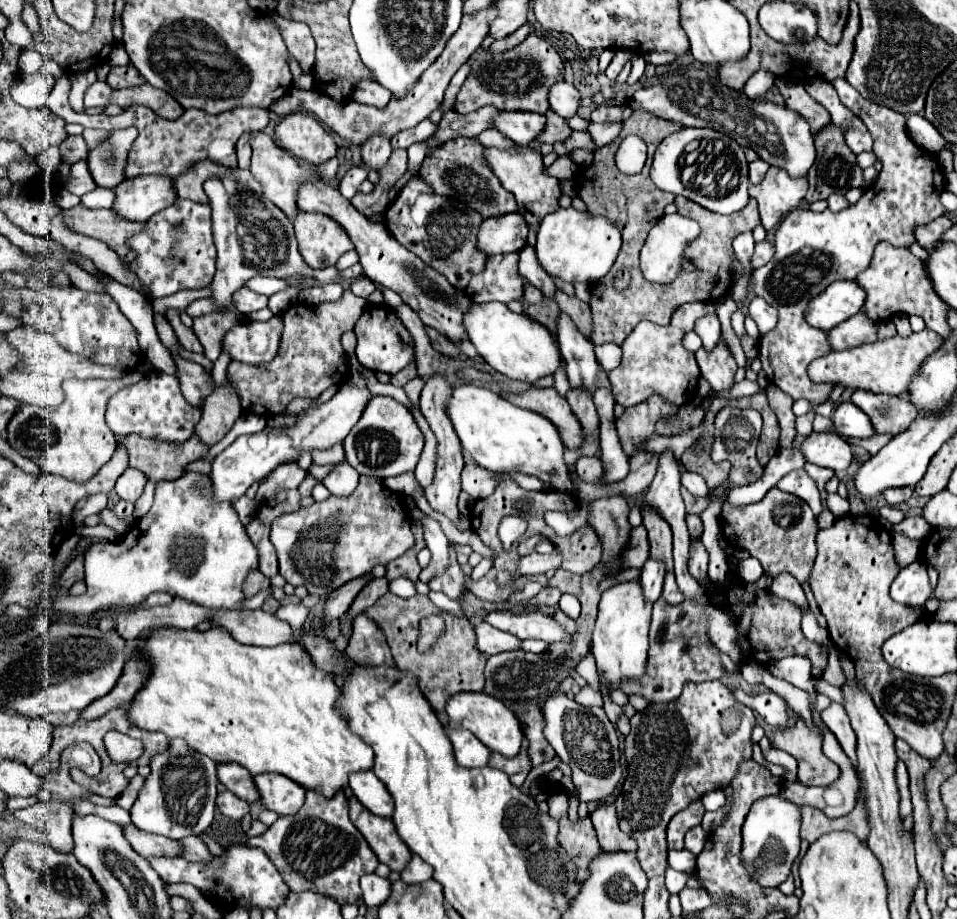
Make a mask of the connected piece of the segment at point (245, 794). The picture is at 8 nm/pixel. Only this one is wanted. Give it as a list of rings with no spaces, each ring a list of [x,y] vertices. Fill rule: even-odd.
[[[217,764],[217,778],[221,784],[231,790],[235,796],[239,796],[245,802],[259,802],[259,792],[253,782],[253,776],[243,768],[235,764]]]

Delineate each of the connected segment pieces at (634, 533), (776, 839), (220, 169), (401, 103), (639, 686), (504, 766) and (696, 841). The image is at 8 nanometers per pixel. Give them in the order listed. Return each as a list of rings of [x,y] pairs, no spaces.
[[[643,526],[631,530],[631,542],[623,556],[623,568],[641,568],[649,560],[649,538]]]
[[[779,796],[759,798],[751,806],[743,830],[743,864],[761,886],[775,888],[789,876],[791,864],[799,854],[799,826],[799,808],[791,802],[781,800]]]
[[[199,160],[187,172],[173,178],[173,188],[179,198],[187,198],[187,200],[205,204],[207,196],[203,192],[203,182],[211,176],[221,176],[225,172],[229,172],[225,166],[219,166],[211,160]]]
[[[491,6],[473,14],[473,16],[463,16],[459,30],[453,34],[451,42],[447,42],[441,56],[419,76],[419,80],[411,86],[411,90],[403,98],[393,96],[391,102],[387,104],[387,110],[375,110],[373,106],[357,104],[353,100],[347,102],[347,106],[339,106],[339,104],[331,102],[331,98],[327,98],[325,94],[319,94],[315,90],[297,90],[297,88],[289,90],[283,98],[275,100],[269,106],[269,110],[273,110],[279,116],[285,116],[289,112],[315,114],[325,126],[329,126],[333,132],[337,132],[339,136],[343,136],[345,140],[351,140],[355,144],[363,144],[373,134],[383,134],[387,138],[393,138],[399,130],[405,130],[405,128],[419,124],[423,118],[427,118],[433,110],[437,110],[441,106],[445,90],[447,90],[453,74],[469,60],[469,56],[481,46],[483,38],[487,36],[487,26],[489,26],[491,18],[495,18],[495,8],[491,8]]]
[[[663,600],[653,604],[653,620],[649,632],[649,658],[647,672],[639,680],[631,680],[629,694],[639,692],[647,696],[649,702],[669,702],[679,698],[685,682],[705,682],[719,680],[727,672],[723,670],[717,652],[707,648],[709,638],[703,634],[703,622],[699,618],[703,610],[699,610],[693,602],[681,602],[679,606],[667,606]]]
[[[523,738],[521,750],[519,750],[519,754],[517,754],[515,758],[511,758],[511,760],[501,760],[499,754],[491,754],[489,766],[503,770],[515,786],[521,786],[521,784],[525,782],[529,770],[531,770],[531,758],[529,758],[529,754],[527,754],[527,748],[529,748],[529,740]]]
[[[695,826],[685,834],[685,848],[689,848],[693,854],[699,854],[705,846],[705,840],[707,840],[707,834],[703,832],[703,828]]]

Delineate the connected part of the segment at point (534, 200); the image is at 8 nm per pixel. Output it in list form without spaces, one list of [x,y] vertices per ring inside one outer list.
[[[515,146],[511,150],[499,150],[499,148],[485,148],[485,160],[489,164],[489,168],[493,170],[493,174],[499,178],[499,182],[503,184],[505,190],[509,190],[519,206],[519,214],[527,220],[527,224],[539,226],[539,222],[555,212],[559,208],[557,200],[561,196],[559,190],[559,180],[553,176],[547,176],[543,172],[543,160],[541,160],[541,152],[535,150],[533,146]]]

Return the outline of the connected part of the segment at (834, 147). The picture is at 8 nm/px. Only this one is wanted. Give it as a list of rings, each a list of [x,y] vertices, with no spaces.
[[[827,124],[815,134],[815,148],[817,148],[817,160],[811,166],[807,178],[809,178],[809,192],[805,196],[805,202],[825,200],[831,194],[847,194],[851,188],[863,186],[863,170],[855,162],[855,154],[845,144],[845,132],[841,126]]]

